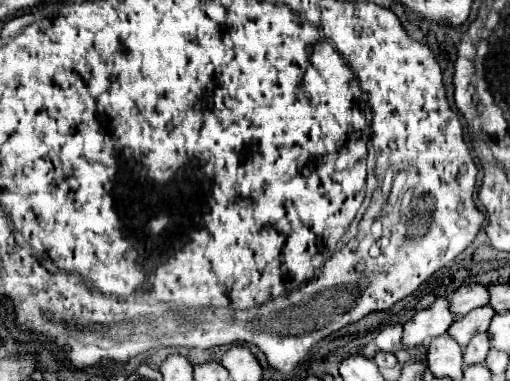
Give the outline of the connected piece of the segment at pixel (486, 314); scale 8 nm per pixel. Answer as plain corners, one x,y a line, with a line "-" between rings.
482,306
482,308
476,308
472,312
468,312
466,316
458,318
452,328
448,330
448,334
460,344
460,346
466,346
474,334
478,332
488,332
488,324
492,322
492,316
494,316
494,308
492,306

